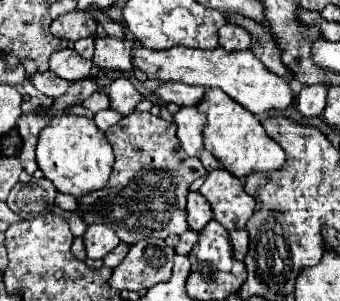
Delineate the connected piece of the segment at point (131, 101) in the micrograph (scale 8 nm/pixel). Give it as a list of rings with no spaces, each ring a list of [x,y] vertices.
[[[116,77],[108,87],[110,107],[122,115],[130,115],[134,107],[144,99],[142,93],[124,77]]]

